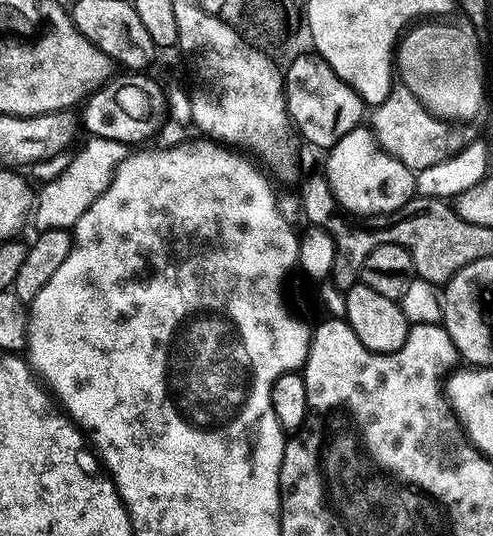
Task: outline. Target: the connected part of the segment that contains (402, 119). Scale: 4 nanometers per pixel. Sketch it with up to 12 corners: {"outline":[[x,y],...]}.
{"outline":[[404,87],[376,105],[374,140],[408,169],[462,148]]}

